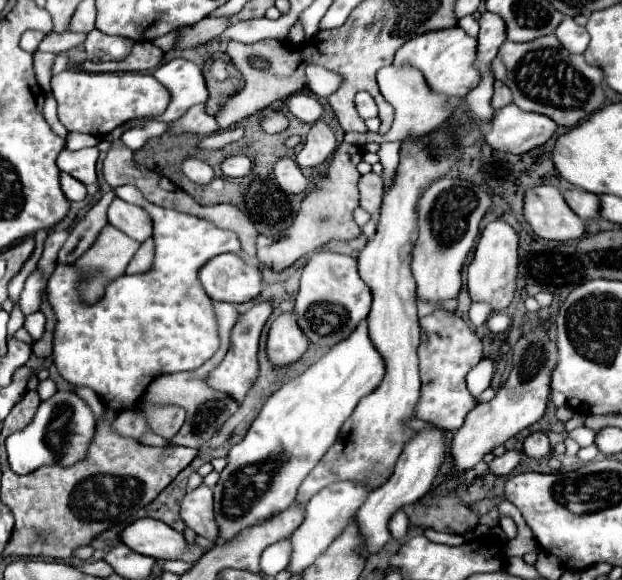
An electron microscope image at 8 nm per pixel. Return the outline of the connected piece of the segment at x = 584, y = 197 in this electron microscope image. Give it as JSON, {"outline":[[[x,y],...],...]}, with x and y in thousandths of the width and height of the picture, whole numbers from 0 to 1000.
{"outline":[[[923,321],[923,324],[907,328],[904,338],[907,338],[910,352],[923,362],[923,369],[932,372],[936,379],[961,376],[961,338],[958,334],[949,334],[949,331]]]}

